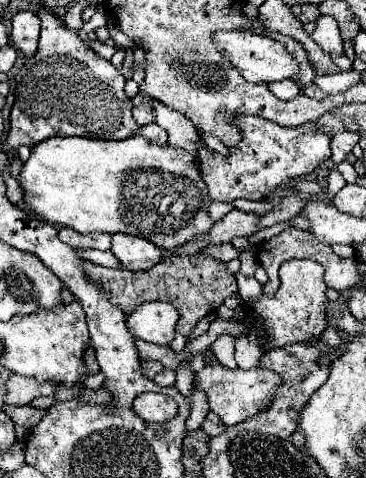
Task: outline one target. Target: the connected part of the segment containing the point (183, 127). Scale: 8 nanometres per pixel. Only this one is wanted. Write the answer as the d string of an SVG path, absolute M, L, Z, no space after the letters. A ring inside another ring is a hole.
M151 102L149 104L155 110L155 122L167 130L169 140L167 144L173 148L183 148L185 152L189 152L193 158L197 158L197 150L199 148L207 148L203 144L203 140L199 138L195 126L177 110L167 108L161 102Z

